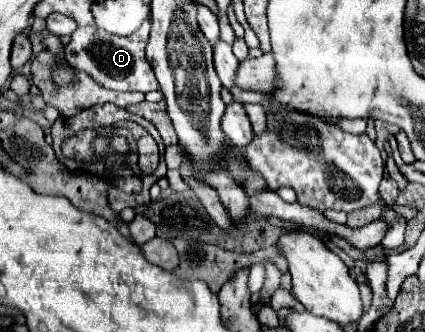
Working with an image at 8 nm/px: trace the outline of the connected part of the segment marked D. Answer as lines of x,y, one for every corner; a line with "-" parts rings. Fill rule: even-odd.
149,20
131,36
111,36
109,32
103,32
101,28
89,28
81,26
71,34
69,44
65,44
65,60
81,72
87,72
95,82
99,82
105,88
111,90
159,90
159,84
155,80
155,72
151,64
145,58
145,44
149,38

